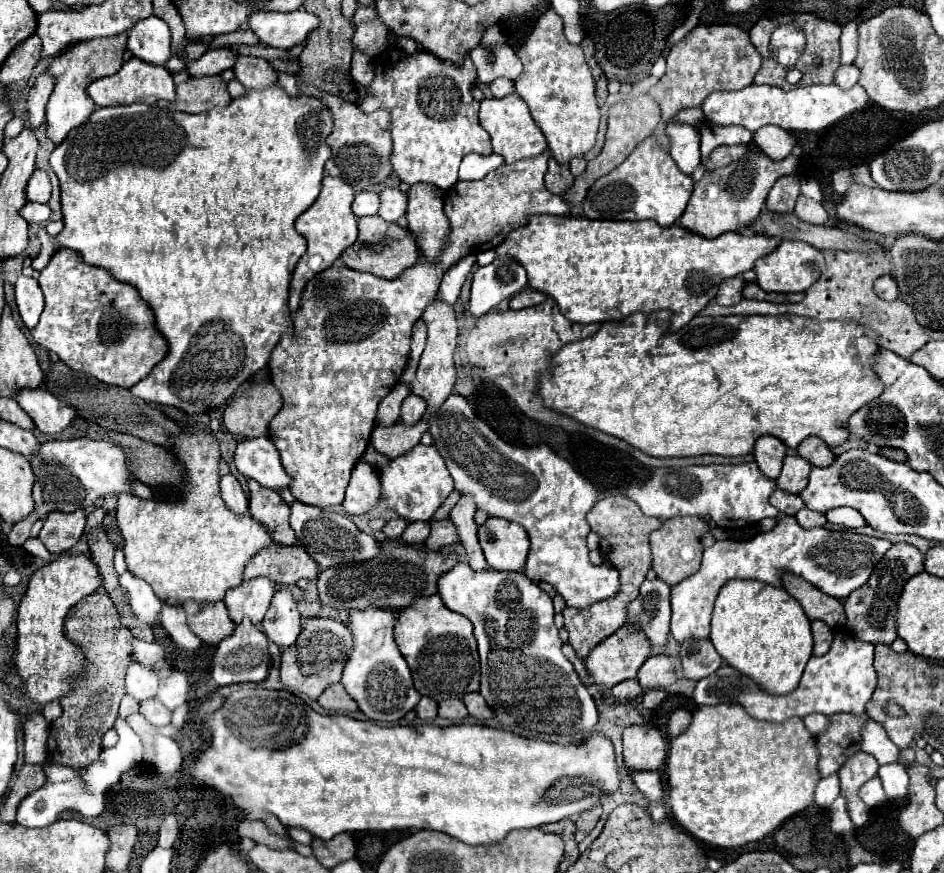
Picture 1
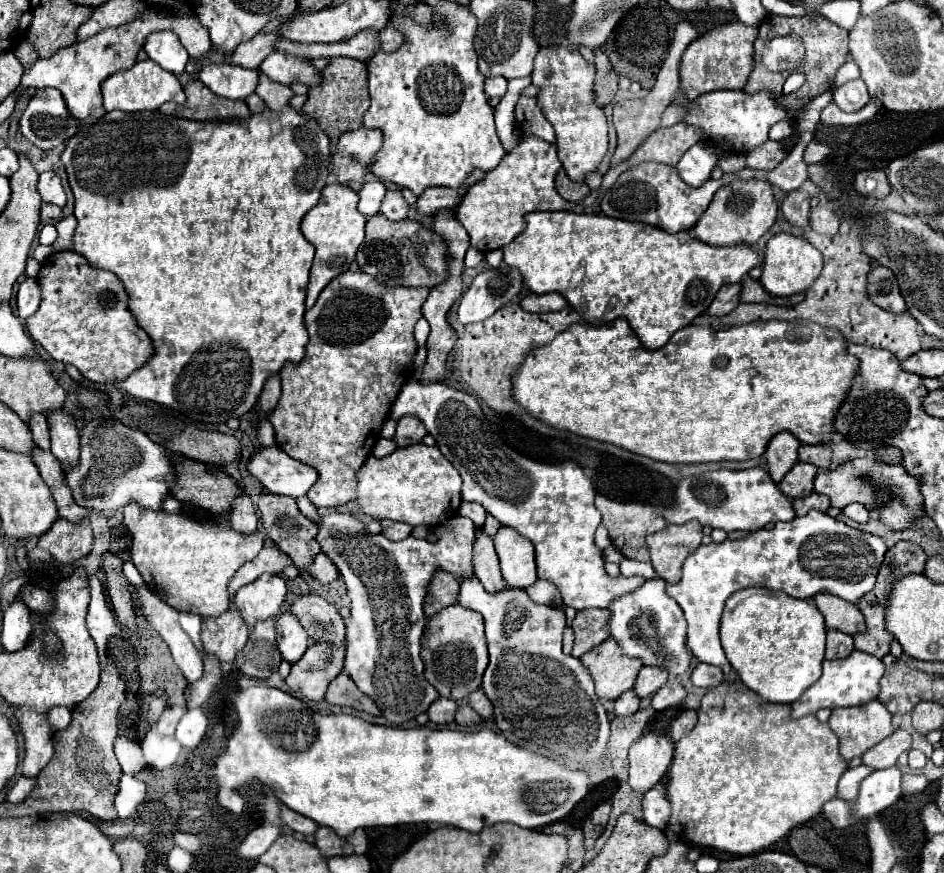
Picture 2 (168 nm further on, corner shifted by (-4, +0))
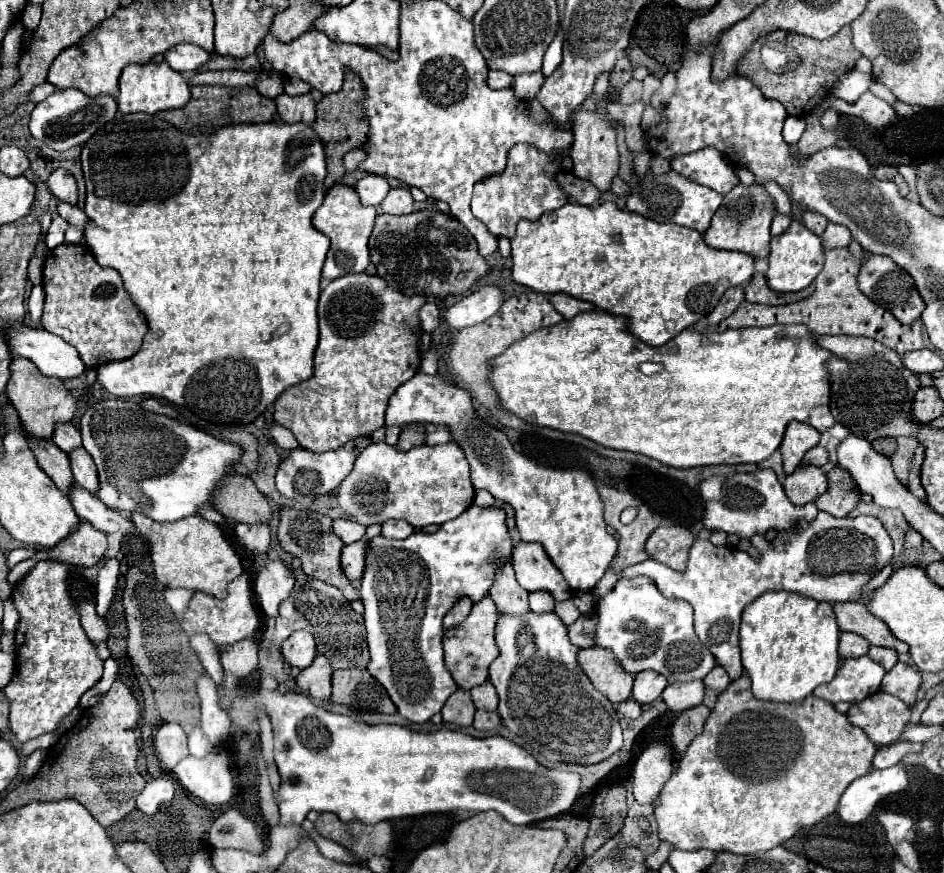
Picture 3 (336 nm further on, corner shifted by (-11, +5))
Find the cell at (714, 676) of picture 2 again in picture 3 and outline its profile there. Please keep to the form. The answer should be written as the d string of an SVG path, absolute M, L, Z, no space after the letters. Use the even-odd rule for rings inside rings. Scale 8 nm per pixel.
M715 666L715 668L705 676L703 682L705 682L707 688L711 688L711 690L715 690L715 692L719 692L719 694L731 684L727 672L725 672L721 666Z

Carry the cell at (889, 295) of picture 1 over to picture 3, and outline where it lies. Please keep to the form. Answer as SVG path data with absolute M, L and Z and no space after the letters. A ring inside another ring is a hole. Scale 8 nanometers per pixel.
M879 254L867 256L865 262L861 264L857 280L859 280L861 292L867 294L877 306L889 310L901 324L911 324L921 318L921 314L925 310L925 302L923 302L921 294L917 292L913 278L903 268L899 268L891 258L879 256Z

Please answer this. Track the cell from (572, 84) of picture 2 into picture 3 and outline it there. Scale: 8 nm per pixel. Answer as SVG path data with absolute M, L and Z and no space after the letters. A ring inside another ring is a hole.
M583 106L573 114L573 132L575 132L575 144L571 146L571 158L573 158L573 174L577 178L593 182L599 190L607 192L611 188L611 180L619 172L619 152L615 144L615 130L611 128L609 120L603 114L597 114L597 110L585 110Z

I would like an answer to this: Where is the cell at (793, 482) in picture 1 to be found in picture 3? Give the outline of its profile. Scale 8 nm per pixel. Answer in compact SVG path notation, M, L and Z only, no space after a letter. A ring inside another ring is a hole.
M799 466L793 474L789 474L783 482L787 498L795 506L803 506L807 502L815 502L827 490L827 476L821 468L815 466Z

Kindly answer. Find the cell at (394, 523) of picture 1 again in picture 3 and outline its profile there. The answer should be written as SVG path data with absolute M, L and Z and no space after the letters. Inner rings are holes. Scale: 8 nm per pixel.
M389 520L381 526L381 534L385 538L395 538L395 540L403 540L407 536L411 536L415 532L415 528L411 528L411 524L403 522L403 520Z

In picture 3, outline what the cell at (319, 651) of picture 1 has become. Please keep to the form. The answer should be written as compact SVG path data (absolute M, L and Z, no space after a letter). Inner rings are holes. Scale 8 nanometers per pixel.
M317 656L313 664L295 678L297 686L303 694L311 696L313 700L329 700L331 696L331 674L333 668L325 656Z

